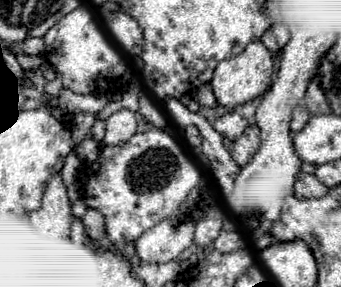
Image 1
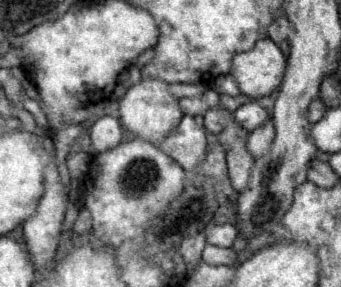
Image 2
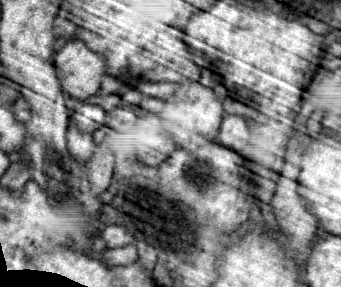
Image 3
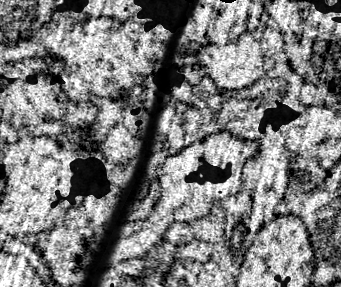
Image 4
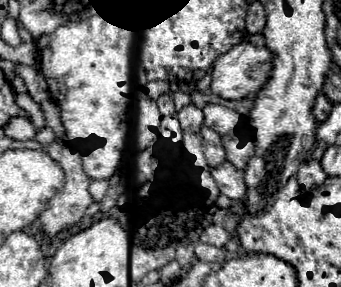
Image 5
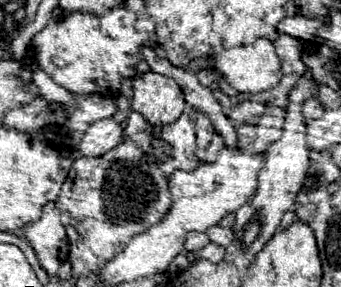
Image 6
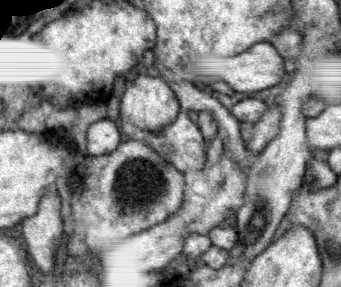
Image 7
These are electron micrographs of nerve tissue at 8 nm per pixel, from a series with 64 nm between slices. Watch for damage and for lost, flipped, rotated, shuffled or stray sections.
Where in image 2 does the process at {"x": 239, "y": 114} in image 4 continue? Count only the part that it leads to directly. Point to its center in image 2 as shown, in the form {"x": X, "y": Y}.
{"x": 250, "y": 116}

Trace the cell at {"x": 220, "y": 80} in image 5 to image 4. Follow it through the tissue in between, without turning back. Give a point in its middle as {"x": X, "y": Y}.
{"x": 235, "y": 67}

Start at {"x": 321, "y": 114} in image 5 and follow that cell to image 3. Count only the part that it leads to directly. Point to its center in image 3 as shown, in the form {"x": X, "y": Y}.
{"x": 20, "y": 110}

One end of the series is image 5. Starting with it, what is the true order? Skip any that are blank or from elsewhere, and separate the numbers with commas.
5, 3, 2, 1, 7, 6, 4

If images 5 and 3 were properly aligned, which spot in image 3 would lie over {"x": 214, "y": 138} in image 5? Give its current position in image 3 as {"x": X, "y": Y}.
{"x": 97, "y": 137}

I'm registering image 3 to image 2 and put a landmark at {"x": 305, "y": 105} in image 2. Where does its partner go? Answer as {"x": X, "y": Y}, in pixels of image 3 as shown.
{"x": 35, "y": 105}

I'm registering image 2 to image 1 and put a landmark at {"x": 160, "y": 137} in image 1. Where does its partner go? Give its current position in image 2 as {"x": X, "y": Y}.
{"x": 145, "y": 147}

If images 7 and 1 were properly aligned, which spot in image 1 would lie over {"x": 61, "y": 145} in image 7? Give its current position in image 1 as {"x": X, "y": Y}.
{"x": 77, "y": 130}

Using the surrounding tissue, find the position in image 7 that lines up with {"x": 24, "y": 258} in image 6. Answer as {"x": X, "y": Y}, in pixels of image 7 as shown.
{"x": 17, "y": 257}

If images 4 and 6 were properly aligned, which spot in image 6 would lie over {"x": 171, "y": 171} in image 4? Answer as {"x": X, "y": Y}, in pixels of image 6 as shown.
{"x": 181, "y": 185}

